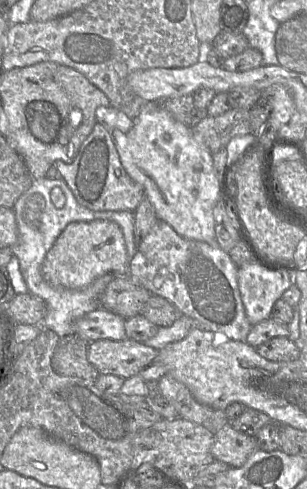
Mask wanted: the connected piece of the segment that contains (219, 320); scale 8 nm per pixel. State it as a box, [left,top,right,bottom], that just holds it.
[129,219,252,342]

